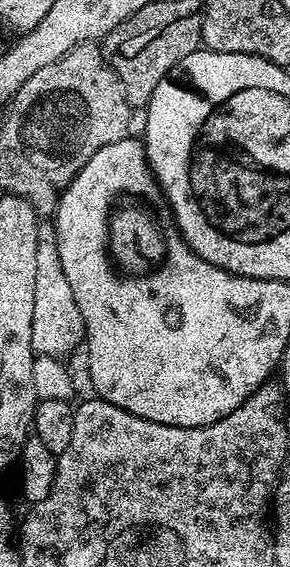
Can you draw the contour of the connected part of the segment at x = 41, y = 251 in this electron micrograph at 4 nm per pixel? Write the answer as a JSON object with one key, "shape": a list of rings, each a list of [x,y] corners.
{"shape":[[[42,238],[37,245],[35,255],[35,317],[31,321],[31,341],[37,355],[66,357],[78,346],[82,346],[85,337],[85,322],[79,313],[75,293],[71,293],[71,284],[67,282],[67,273],[61,268],[61,258],[57,244],[52,238]]]}

